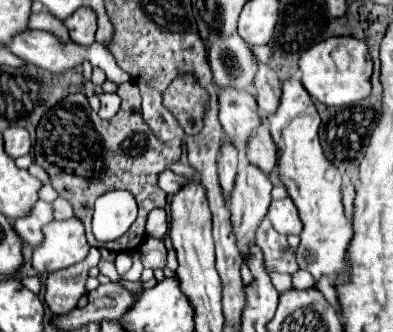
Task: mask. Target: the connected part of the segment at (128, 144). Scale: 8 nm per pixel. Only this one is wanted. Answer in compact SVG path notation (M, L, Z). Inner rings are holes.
M124 82L117 88L121 98L119 112L111 120L101 120L89 106L87 96L71 94L61 100L43 116L37 128L35 162L43 166L53 182L59 196L67 198L73 206L75 216L83 220L87 241L91 247L99 247L92 233L91 220L95 198L109 190L129 190L137 198L139 216L121 240L121 252L129 252L139 246L145 238L145 218L151 208L163 208L167 194L157 186L157 174L181 156L181 142L161 142L151 134L149 126L141 116L141 96L135 82Z

